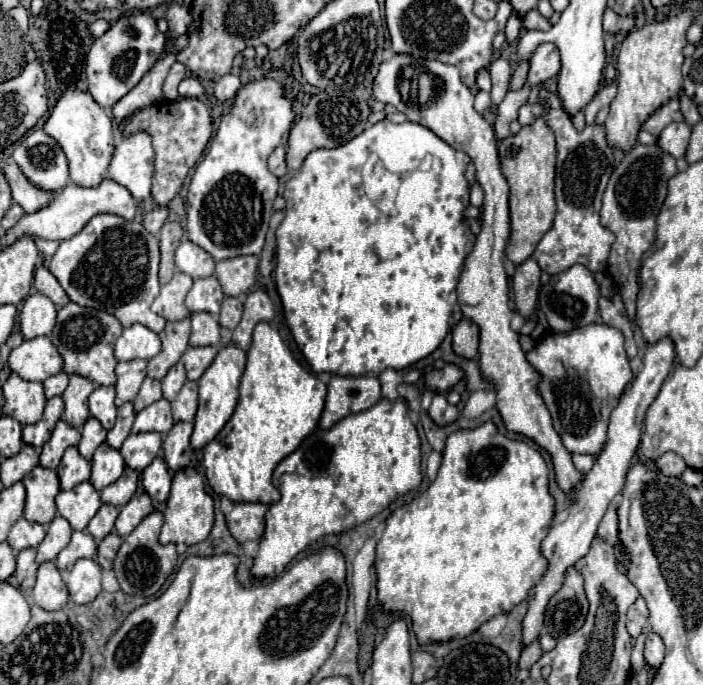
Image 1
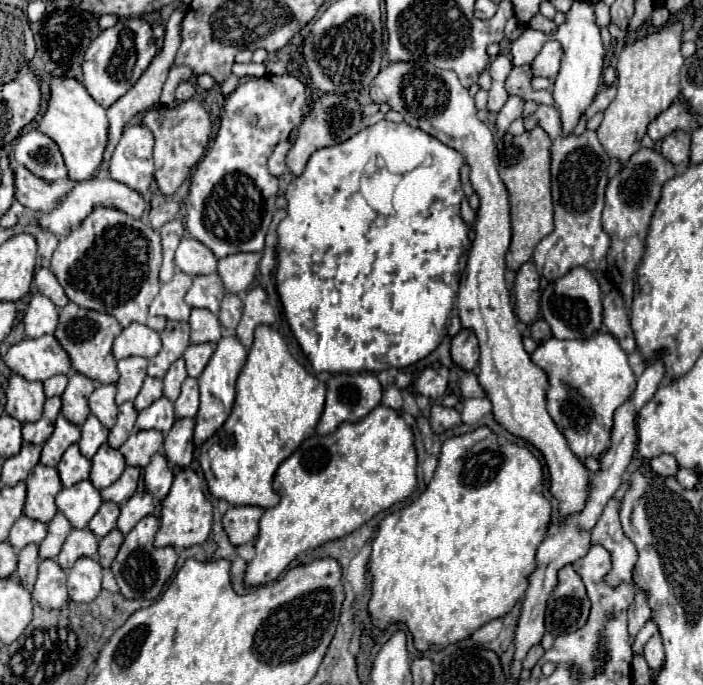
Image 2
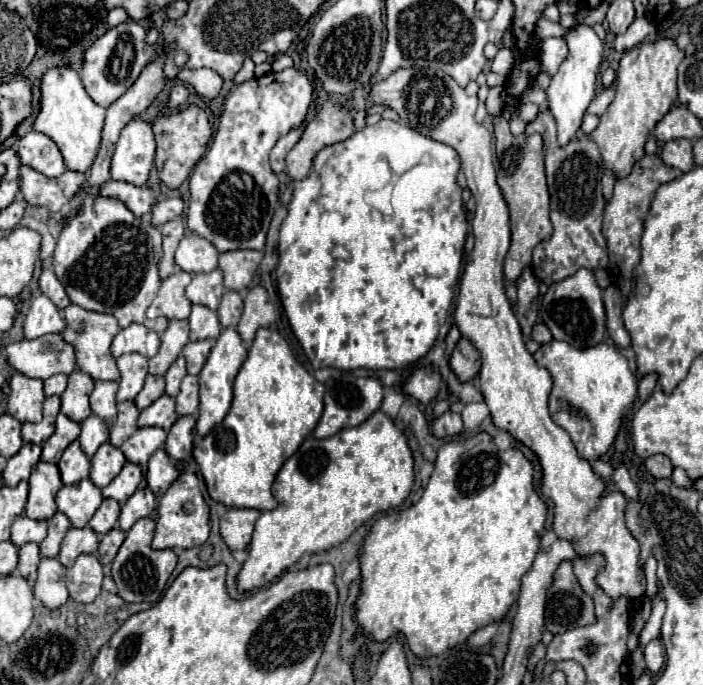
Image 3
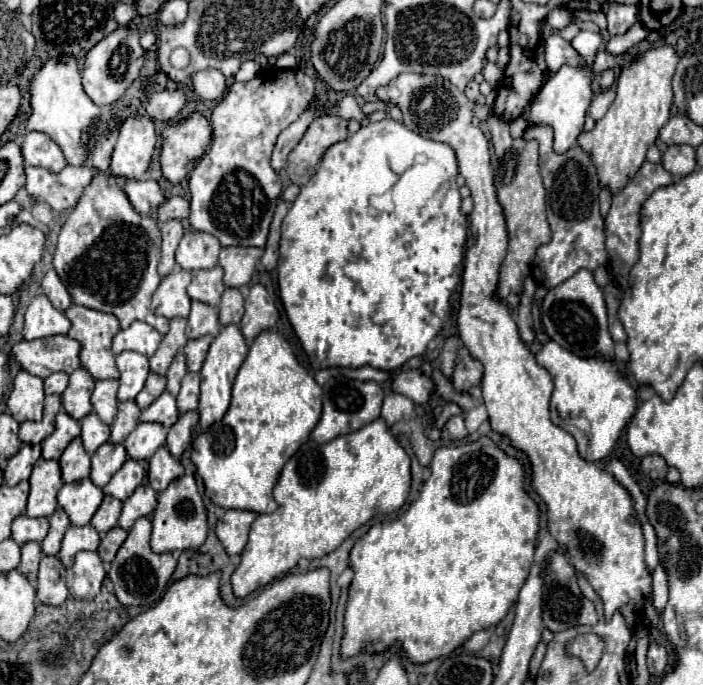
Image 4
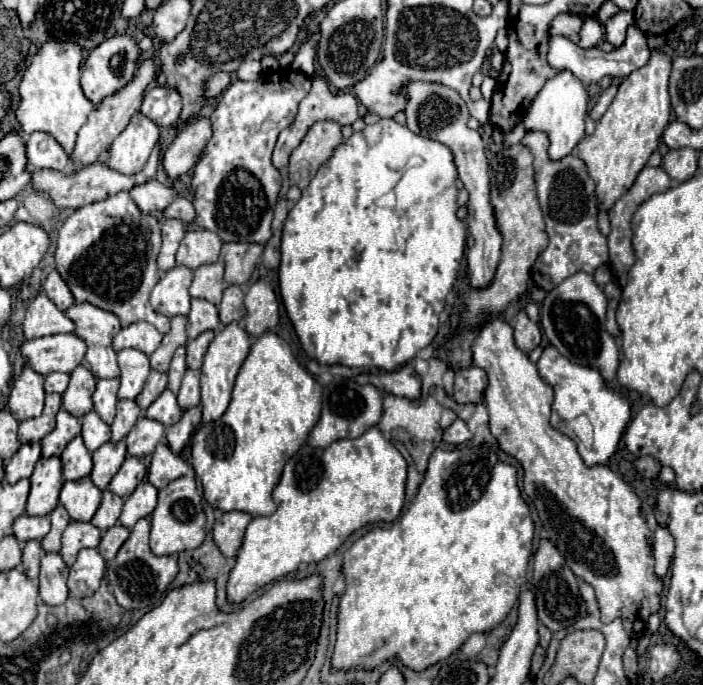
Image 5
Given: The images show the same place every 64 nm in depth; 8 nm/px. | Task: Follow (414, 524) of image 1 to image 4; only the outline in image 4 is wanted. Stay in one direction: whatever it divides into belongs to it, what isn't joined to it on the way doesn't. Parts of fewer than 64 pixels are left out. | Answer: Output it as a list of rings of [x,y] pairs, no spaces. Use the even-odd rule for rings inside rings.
[[[480,436],[476,442],[468,444],[458,444],[458,446],[440,446],[434,454],[434,460],[430,464],[430,478],[424,482],[420,498],[406,510],[402,512],[396,520],[390,522],[376,522],[352,548],[350,552],[350,566],[354,568],[354,578],[350,584],[350,596],[346,604],[346,616],[344,616],[344,638],[342,638],[342,656],[354,656],[364,648],[370,648],[372,652],[386,650],[388,646],[400,642],[404,652],[408,654],[410,662],[414,664],[424,664],[434,658],[446,656],[458,646],[462,646],[474,632],[482,630],[484,626],[498,624],[510,606],[516,602],[518,592],[530,572],[530,566],[534,562],[534,550],[536,550],[536,536],[540,528],[540,510],[538,504],[528,496],[524,490],[524,464],[514,458],[504,454],[488,436]]]

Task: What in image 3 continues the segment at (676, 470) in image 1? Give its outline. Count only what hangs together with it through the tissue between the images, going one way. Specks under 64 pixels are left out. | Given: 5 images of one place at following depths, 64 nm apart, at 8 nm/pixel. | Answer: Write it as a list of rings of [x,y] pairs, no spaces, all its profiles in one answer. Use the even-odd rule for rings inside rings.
[[[664,454],[650,456],[644,464],[646,464],[648,472],[650,472],[654,478],[670,478],[670,476],[672,476],[672,470],[674,470],[672,462],[670,462],[668,456],[664,456]]]

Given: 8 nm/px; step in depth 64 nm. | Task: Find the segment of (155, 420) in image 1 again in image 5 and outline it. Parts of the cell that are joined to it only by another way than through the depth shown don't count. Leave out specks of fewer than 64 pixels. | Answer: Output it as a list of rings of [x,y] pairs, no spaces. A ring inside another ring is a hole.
[[[164,390],[152,404],[150,408],[146,410],[144,414],[146,418],[152,418],[152,420],[158,420],[162,422],[164,426],[170,426],[170,424],[176,424],[180,418],[182,418],[182,410],[176,402],[176,394],[172,394],[170,390]]]

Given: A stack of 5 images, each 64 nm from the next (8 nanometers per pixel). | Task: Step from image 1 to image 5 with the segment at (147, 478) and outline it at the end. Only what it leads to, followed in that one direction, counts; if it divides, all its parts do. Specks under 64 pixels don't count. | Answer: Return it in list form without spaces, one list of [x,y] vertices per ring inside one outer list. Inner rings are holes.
[[[166,444],[156,446],[148,470],[148,480],[152,486],[156,486],[158,490],[166,488],[168,482],[184,476],[186,472],[188,472],[188,464],[180,456],[176,456]]]

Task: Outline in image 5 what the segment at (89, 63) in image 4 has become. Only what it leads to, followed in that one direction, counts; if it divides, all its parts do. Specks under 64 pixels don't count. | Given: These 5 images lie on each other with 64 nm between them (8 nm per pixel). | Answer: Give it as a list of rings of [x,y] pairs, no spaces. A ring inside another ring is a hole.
[[[120,34],[112,36],[112,40],[104,40],[104,44],[98,44],[86,58],[82,68],[82,90],[86,98],[94,104],[100,104],[104,98],[114,96],[118,90],[122,90],[132,78],[138,68],[140,60],[140,48],[134,36]]]

